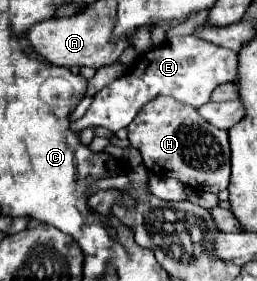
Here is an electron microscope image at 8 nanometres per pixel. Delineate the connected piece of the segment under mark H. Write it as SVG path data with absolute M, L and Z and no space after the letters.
M157 97L129 125L129 141L139 149L145 167L159 177L175 177L183 185L197 191L219 193L227 189L229 165L229 133L207 123L195 107L185 105L173 97Z

